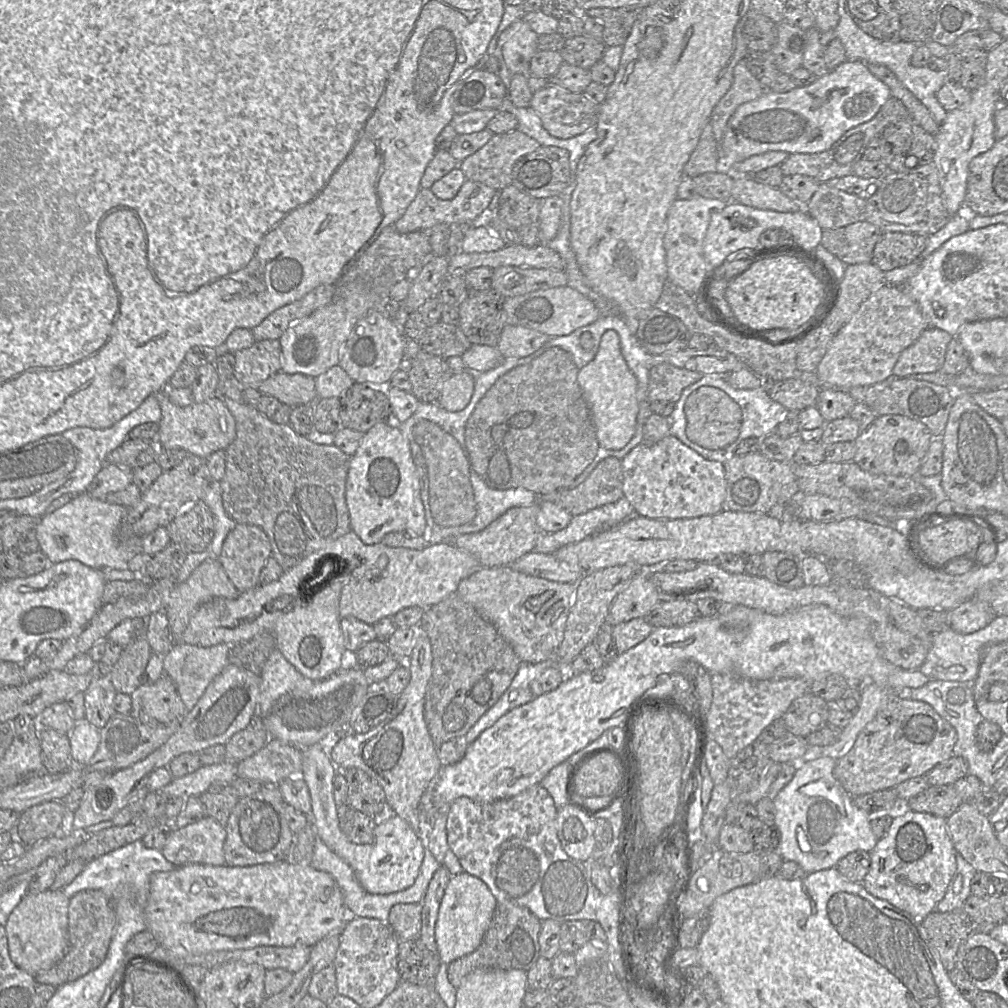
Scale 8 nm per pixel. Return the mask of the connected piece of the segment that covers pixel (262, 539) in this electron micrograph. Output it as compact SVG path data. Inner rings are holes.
M237 523L227 534L218 560L235 588L242 593L259 584L260 573L271 550L269 538L259 526Z

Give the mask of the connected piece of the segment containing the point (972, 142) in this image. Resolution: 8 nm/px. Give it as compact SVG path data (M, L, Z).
M985 82L971 93L967 104L947 112L934 136L936 150L932 162L937 167L943 203L950 216L956 215L964 206L970 161L990 150L996 142L994 114L998 107L999 92Z

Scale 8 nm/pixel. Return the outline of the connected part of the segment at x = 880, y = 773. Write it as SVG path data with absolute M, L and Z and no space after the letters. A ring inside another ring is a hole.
M904 693L897 694L890 697L875 718L858 734L850 750L836 762L834 777L852 798L892 789L910 778L924 776L953 756L957 741L957 732L953 726L929 704L910 699Z

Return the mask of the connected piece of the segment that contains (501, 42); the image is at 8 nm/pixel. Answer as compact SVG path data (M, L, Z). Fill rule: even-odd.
M517 20L506 28L498 39L498 47L504 63L511 74L528 74L530 61L537 48L536 34L529 24L523 20Z

